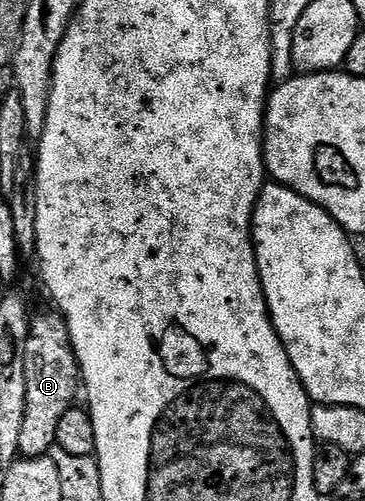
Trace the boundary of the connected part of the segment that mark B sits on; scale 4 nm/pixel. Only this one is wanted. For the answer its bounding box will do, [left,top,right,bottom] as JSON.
[18,309,81,459]

